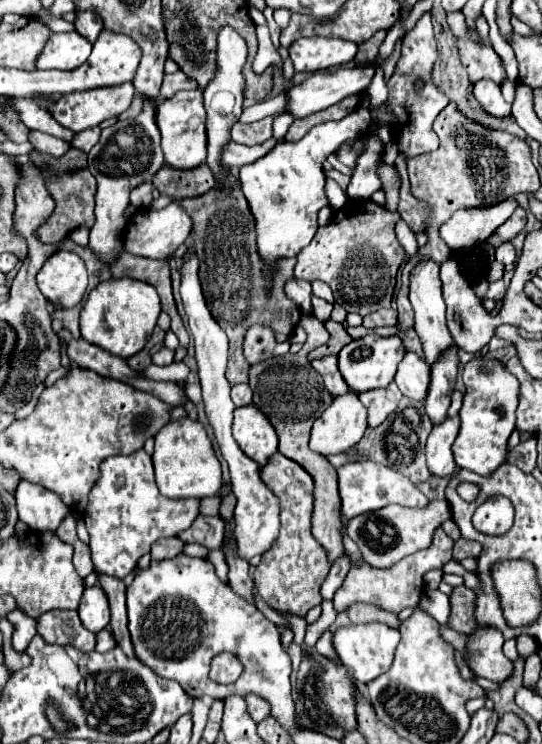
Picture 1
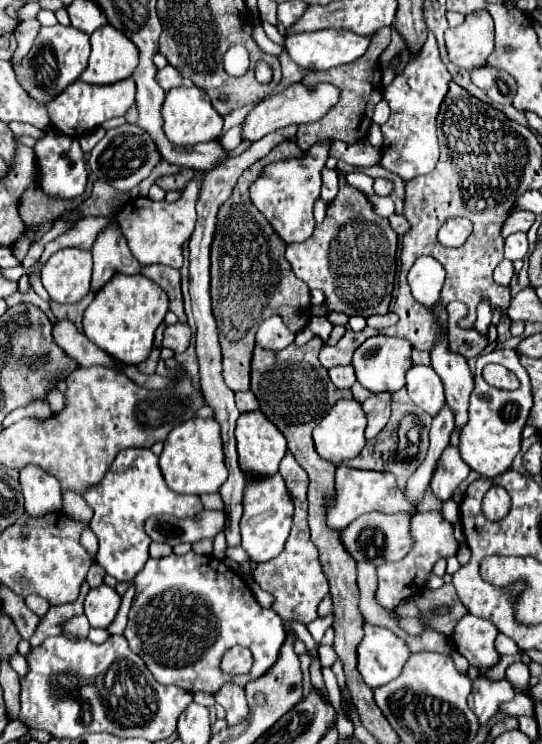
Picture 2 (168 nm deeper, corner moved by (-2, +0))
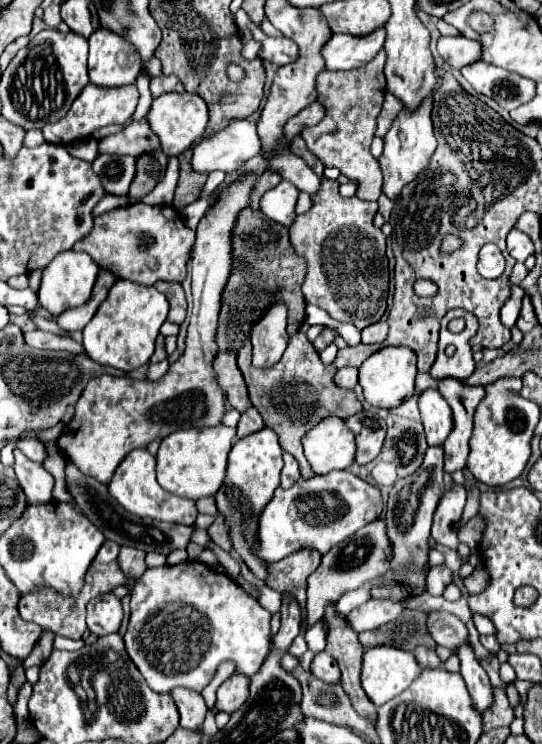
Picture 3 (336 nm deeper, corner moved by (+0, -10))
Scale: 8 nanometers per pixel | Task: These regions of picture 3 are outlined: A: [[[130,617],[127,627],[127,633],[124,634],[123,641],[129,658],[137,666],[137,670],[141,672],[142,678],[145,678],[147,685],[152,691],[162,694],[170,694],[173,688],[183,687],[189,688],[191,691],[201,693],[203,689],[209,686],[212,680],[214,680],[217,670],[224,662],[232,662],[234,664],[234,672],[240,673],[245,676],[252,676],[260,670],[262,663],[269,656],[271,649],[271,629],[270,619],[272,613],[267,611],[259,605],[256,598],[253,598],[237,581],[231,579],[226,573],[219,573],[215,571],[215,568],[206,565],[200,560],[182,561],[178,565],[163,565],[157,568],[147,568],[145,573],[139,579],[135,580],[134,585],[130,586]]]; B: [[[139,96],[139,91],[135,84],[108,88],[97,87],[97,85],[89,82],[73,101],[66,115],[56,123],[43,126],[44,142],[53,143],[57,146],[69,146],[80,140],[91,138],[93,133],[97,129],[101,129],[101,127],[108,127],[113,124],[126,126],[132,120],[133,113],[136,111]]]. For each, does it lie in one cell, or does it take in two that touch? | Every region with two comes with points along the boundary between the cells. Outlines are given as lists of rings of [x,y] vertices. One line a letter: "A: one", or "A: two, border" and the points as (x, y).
A: one
B: one

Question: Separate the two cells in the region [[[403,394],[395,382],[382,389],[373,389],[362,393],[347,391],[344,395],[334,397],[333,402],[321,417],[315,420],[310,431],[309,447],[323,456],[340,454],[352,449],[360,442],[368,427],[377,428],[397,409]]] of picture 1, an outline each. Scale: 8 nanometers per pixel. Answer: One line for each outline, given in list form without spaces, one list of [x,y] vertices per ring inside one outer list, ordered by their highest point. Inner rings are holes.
[[[395,382],[382,389],[359,393],[359,399],[368,412],[368,427],[377,428],[397,409],[403,394]]]
[[[347,391],[344,395],[334,397],[331,405],[315,420],[310,431],[309,447],[323,456],[344,453],[360,442],[367,429],[367,408],[361,403],[358,393]]]

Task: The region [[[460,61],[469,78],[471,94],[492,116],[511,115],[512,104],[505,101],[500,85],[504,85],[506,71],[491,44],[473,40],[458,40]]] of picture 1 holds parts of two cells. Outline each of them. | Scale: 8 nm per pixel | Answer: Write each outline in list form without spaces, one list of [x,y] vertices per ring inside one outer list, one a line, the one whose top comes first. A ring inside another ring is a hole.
[[[459,39],[458,50],[460,61],[472,86],[482,80],[504,85],[506,71],[491,44]]]
[[[490,80],[478,81],[477,84],[471,87],[471,94],[480,103],[480,107],[485,108],[492,116],[502,118],[511,115],[512,104],[505,101],[497,83]]]

